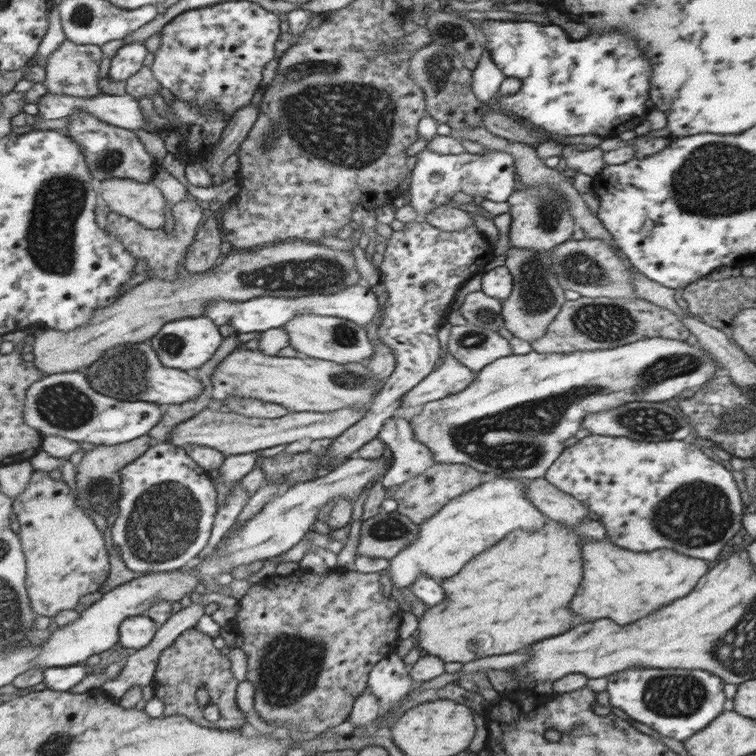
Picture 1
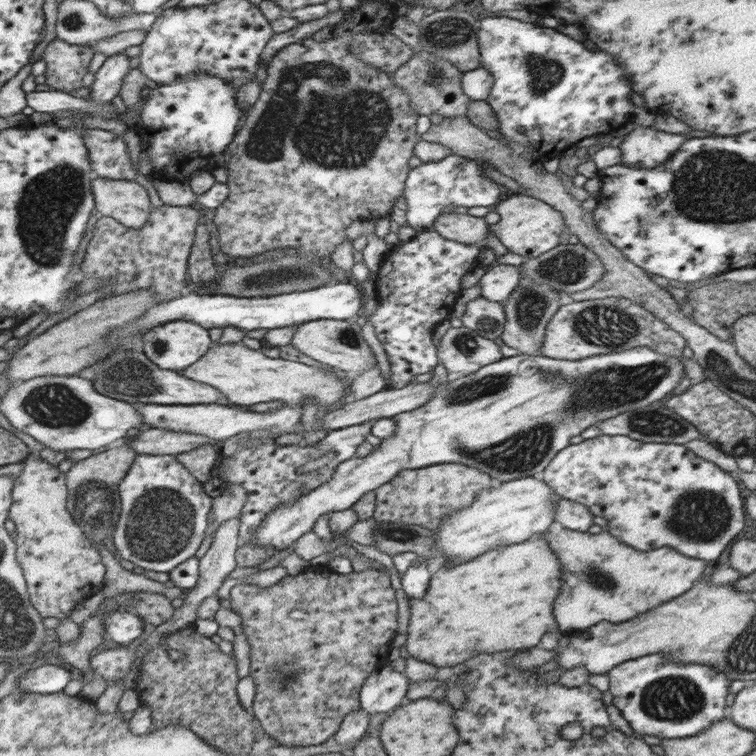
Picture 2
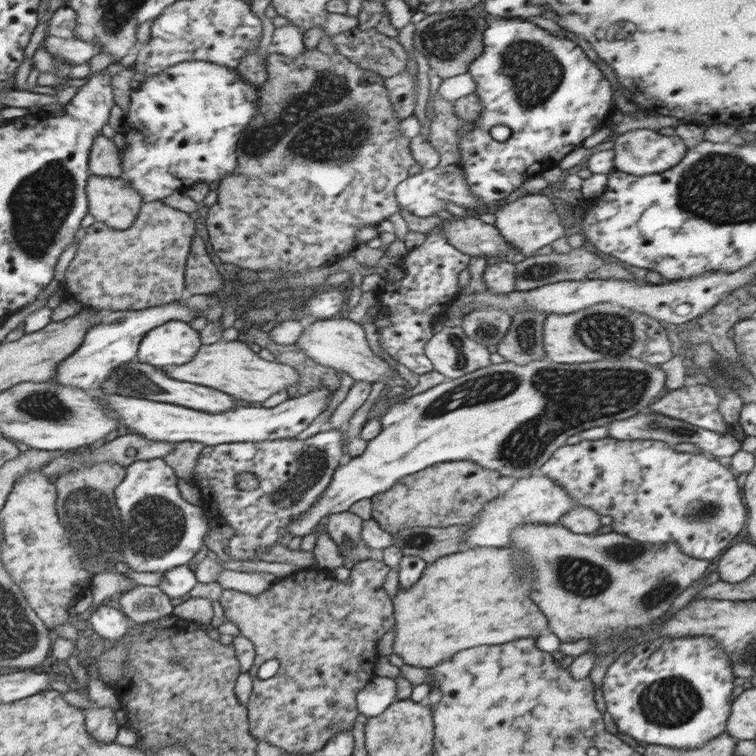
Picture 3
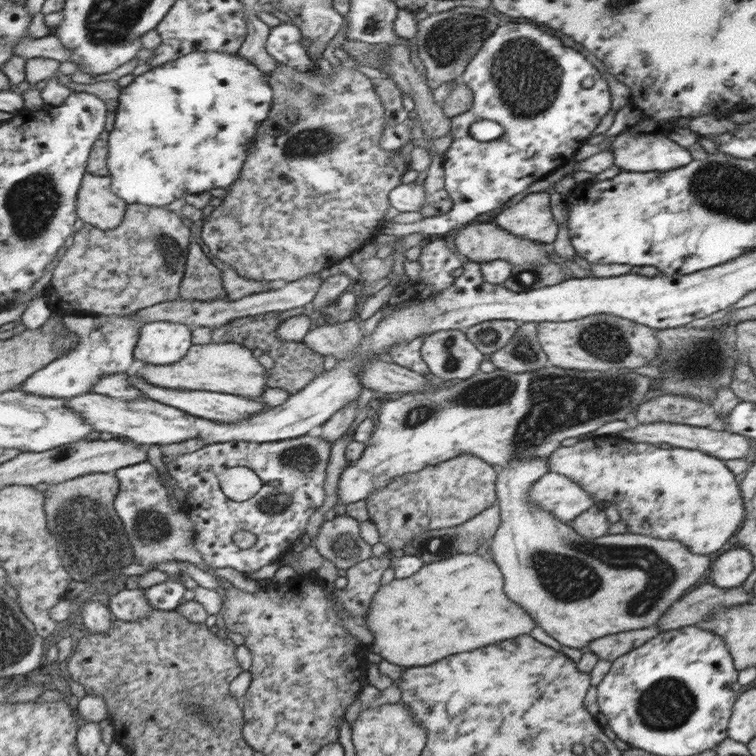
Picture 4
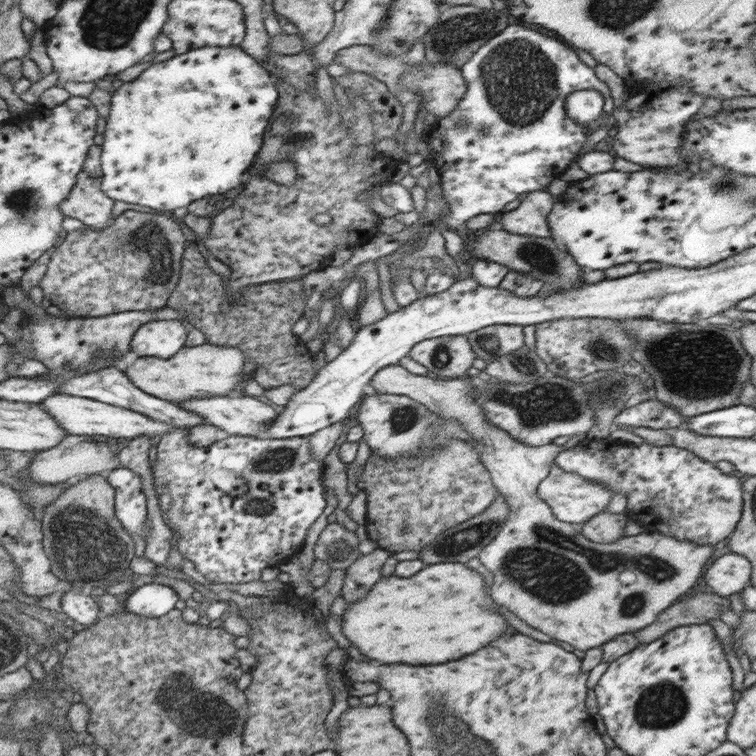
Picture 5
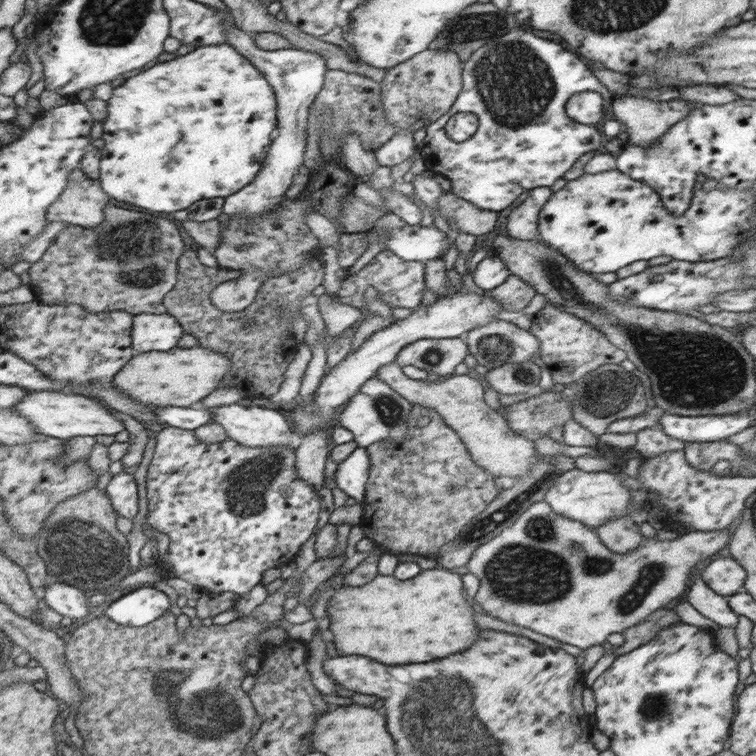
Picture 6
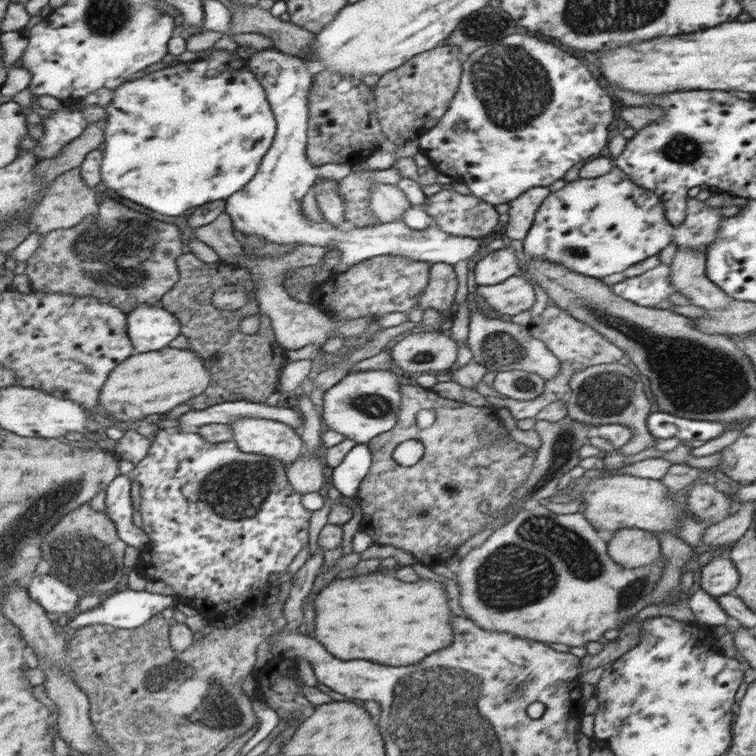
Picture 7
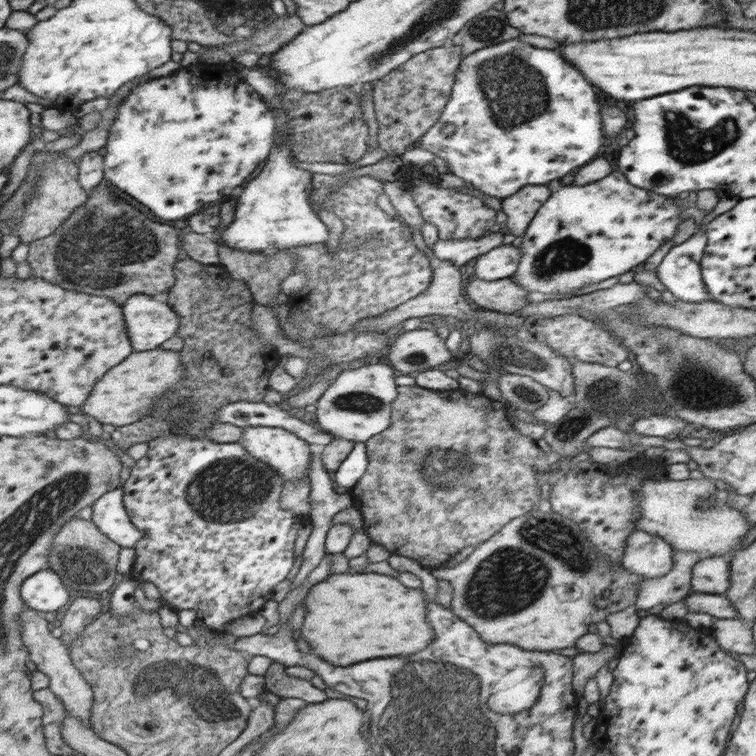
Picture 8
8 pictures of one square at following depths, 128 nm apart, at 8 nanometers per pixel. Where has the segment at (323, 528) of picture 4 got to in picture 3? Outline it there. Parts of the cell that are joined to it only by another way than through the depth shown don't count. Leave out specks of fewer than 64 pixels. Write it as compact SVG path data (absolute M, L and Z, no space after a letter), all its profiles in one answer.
M348 510L328 515L325 530L340 548L339 554L347 558L347 562L369 558L370 552L364 548L364 542L359 534L361 525L362 520Z

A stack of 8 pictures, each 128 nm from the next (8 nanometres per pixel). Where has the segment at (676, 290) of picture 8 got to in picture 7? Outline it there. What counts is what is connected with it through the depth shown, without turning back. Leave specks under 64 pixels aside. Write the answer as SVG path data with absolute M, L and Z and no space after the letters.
M678 250L669 265L669 280L677 292L702 309L721 310L732 300L704 274L703 252Z

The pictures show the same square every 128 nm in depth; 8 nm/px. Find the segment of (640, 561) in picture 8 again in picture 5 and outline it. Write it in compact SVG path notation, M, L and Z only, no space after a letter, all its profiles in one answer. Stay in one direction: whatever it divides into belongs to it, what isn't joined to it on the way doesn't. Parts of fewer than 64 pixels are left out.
M601 511L584 523L581 523L580 532L591 542L609 543L623 537L623 528L629 517L623 513L614 514Z

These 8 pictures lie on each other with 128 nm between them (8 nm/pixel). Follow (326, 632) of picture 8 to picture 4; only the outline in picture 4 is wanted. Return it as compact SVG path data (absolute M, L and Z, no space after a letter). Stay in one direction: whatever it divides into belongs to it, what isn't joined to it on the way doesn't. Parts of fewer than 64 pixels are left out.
M475 551L469 554L459 553L443 560L424 563L415 574L411 574L407 578L401 578L401 580L394 578L390 584L385 584L378 590L381 590L381 592L379 592L379 600L375 600L375 612L367 614L367 616L371 616L371 620L367 620L365 626L369 626L369 630L373 632L373 652L381 654L387 662L400 667L409 668L428 665L439 660L439 658L449 656L449 654L467 652L467 650L473 650L473 648L479 648L479 646L487 646L487 644L495 644L495 642L501 642L501 640L507 640L507 638L515 638L519 634L529 634L535 628L535 622L531 620L531 616L523 608L519 608L515 602L511 602L505 594L501 594L501 572L493 564L493 560L483 558L481 554L477 554Z

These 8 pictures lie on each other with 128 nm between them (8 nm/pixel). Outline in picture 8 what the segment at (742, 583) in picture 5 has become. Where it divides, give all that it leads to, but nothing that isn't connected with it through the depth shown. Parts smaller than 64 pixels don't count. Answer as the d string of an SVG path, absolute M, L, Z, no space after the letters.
M725 555L705 557L691 568L690 588L695 593L723 595L730 586L730 564Z

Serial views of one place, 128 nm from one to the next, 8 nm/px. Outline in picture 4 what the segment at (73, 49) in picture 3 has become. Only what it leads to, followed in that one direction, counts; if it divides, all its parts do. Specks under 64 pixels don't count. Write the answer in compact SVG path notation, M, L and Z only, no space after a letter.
M48 34L38 39L25 36L17 46L15 55L26 58L52 58L61 62L71 61L71 49L63 45L63 41L55 34Z

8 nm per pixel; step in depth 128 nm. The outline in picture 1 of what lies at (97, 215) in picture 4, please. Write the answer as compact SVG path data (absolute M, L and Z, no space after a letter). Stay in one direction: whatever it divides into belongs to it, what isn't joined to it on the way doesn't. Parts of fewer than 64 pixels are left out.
M113 178L101 181L100 186L101 198L111 212L129 217L150 229L165 228L168 200L154 182Z

